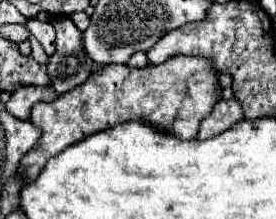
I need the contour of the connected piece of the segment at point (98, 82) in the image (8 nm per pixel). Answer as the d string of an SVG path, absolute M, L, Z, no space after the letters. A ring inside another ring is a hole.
M174 56L160 66L126 68L112 64L92 72L90 78L78 88L58 96L54 102L40 102L32 108L30 122L38 124L42 136L38 144L20 160L18 174L26 184L34 182L44 164L66 146L130 120L150 124L152 128L174 134L180 140L196 138L202 118L208 116L220 98L218 74L210 66L212 62L206 58Z

